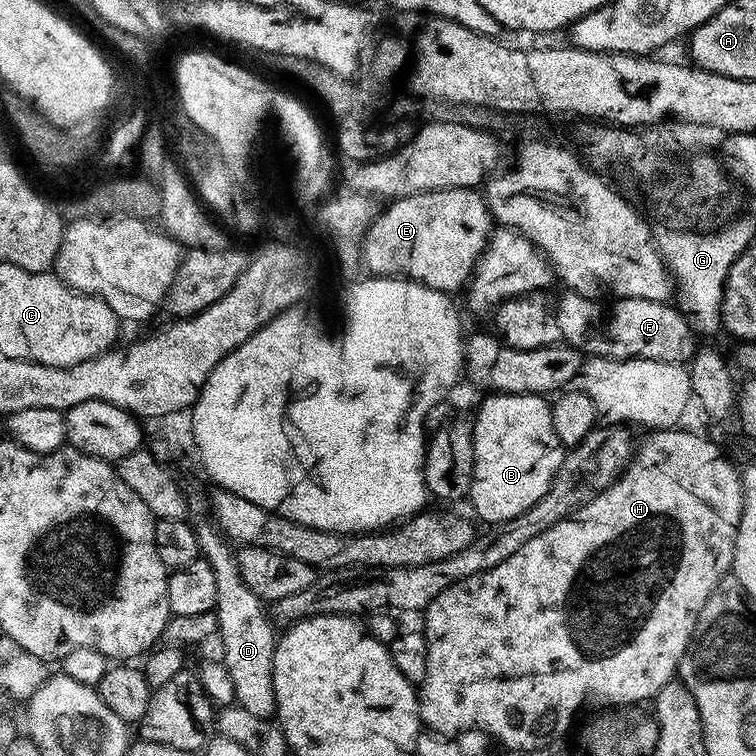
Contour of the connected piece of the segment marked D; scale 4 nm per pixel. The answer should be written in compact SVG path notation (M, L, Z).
M211 522L195 525L201 555L214 570L217 585L216 607L218 640L222 642L222 663L234 685L237 707L264 719L271 719L276 712L276 695L273 682L273 650L276 636L263 603L242 582L235 560L235 553L227 539Z

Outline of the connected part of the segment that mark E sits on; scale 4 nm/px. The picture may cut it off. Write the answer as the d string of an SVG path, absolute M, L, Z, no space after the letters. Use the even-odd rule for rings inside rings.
M455 188L441 192L423 192L417 196L402 196L391 201L388 209L381 211L364 235L362 264L376 278L414 280L439 292L456 294L471 280L484 249L494 231L494 217L488 210L485 197L471 188Z

